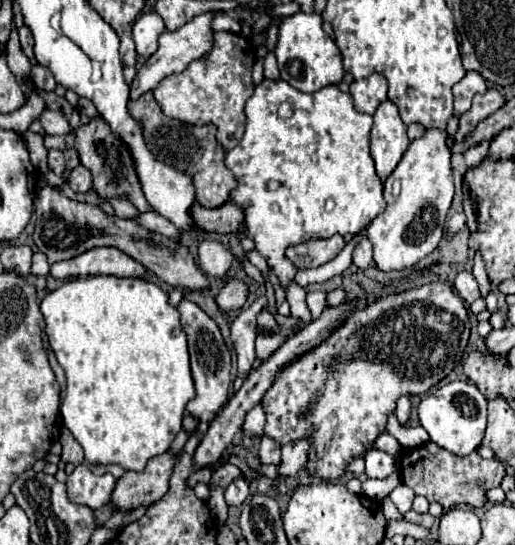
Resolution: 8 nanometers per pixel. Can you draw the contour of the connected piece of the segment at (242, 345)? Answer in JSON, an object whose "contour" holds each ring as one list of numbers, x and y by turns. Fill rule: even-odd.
{"contour":[[266,297,256,299,248,309,240,311,240,315,234,319,232,323,232,341,234,341,234,349,238,355,238,377,246,379,250,369,252,369,252,361,256,357,254,353,254,339,256,339,256,315,268,305]]}

